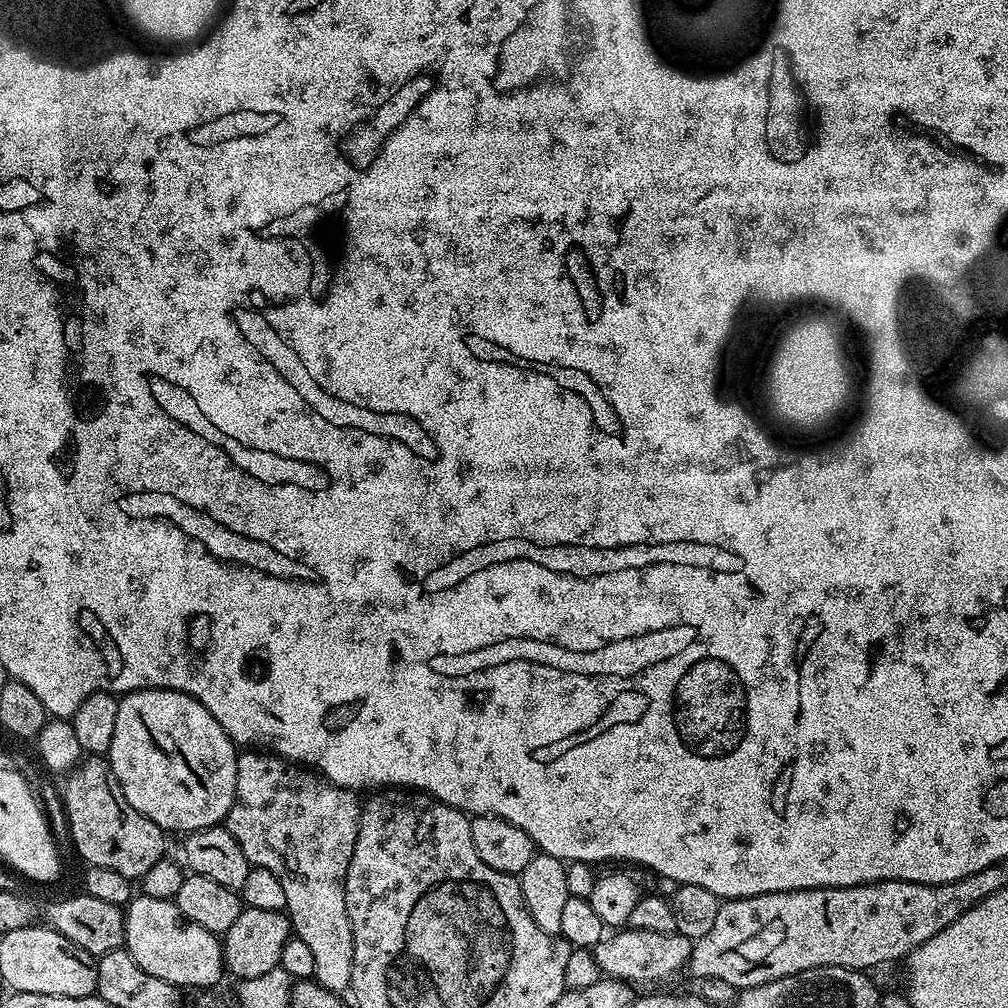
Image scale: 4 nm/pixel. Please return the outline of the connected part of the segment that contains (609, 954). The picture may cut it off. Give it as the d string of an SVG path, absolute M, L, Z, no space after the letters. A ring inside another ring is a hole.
M625 927L616 930L600 941L594 949L594 955L601 973L614 980L623 980L633 986L639 984L664 984L685 971L692 953L694 941L680 932L658 934L652 930L638 930Z

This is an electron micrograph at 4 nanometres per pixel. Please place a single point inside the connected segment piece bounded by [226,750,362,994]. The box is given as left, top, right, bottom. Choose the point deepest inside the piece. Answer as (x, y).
(288, 819)

